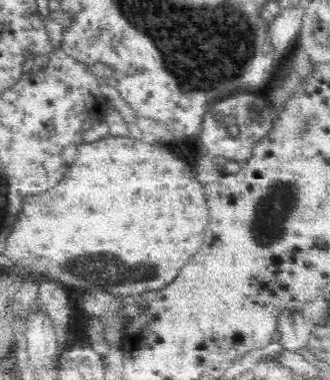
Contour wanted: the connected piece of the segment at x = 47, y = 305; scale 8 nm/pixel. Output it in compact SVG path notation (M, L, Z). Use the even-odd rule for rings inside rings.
M52 280L39 283L39 295L36 300L36 306L50 317L57 336L60 353L69 346L68 328L72 328L71 318L71 298L70 291L64 284Z

